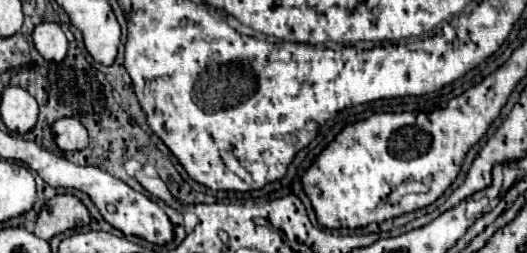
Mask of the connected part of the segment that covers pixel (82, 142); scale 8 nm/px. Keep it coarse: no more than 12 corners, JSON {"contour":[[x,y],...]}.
{"contour":[[76,118],[52,124],[60,150],[88,146],[88,130]]}

